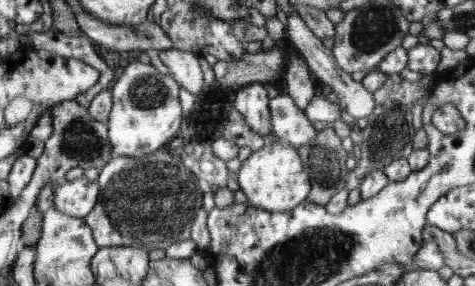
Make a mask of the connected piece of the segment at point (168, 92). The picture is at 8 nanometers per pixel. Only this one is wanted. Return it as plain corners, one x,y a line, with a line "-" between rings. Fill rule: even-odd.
132,61
112,86
112,108
107,122
108,140
113,157
142,158
160,151
177,136
182,122
180,91
176,80
164,76
153,65

